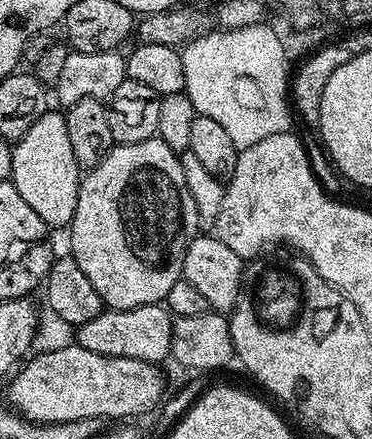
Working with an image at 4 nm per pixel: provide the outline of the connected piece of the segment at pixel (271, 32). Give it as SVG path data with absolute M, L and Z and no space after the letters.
M268 24L257 26L246 26L245 28L233 28L232 30L212 29L212 34L208 32L200 33L198 38L192 38L190 42L182 47L183 63L185 64L185 93L193 104L195 113L198 116L209 116L209 120L217 120L221 128L225 128L225 133L233 139L233 144L237 147L252 146L257 144L257 140L265 140L265 136L281 134L292 129L291 118L293 110L289 105L289 70L287 74L287 50L283 47L283 42L279 39L279 34Z

